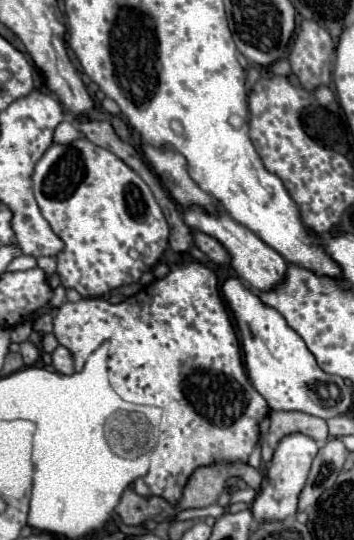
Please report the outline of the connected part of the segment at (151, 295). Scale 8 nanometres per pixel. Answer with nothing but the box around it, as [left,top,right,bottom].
[54,262,268,502]

